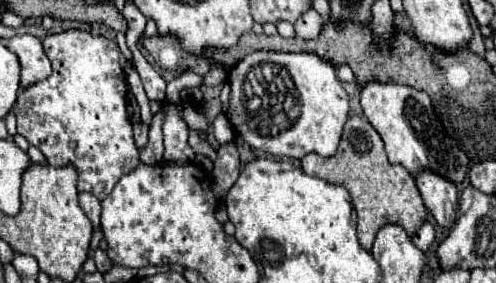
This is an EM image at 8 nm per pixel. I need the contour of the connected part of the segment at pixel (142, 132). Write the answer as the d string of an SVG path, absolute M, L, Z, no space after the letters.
M134 124L134 142L138 148L144 148L148 142L148 126L146 124Z

